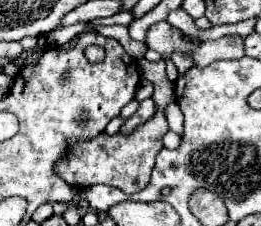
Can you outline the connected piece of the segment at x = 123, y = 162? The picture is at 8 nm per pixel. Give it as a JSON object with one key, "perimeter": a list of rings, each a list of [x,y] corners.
{"perimeter":[[[161,60],[161,74],[153,72],[153,76],[155,76],[153,78],[153,84],[155,84],[153,96],[157,96],[157,108],[159,108],[157,114],[149,122],[145,122],[143,126],[137,126],[135,134],[119,134],[117,132],[117,134],[109,136],[107,132],[101,132],[91,140],[77,140],[75,144],[71,144],[67,148],[67,154],[59,162],[55,162],[55,174],[59,174],[73,188],[89,188],[95,184],[107,184],[107,186],[123,190],[125,194],[135,194],[135,192],[143,190],[143,186],[147,186],[147,182],[151,178],[155,156],[163,148],[161,138],[169,130],[163,108],[171,100],[175,100],[173,82],[169,82],[165,76],[165,62],[163,60]]]}

